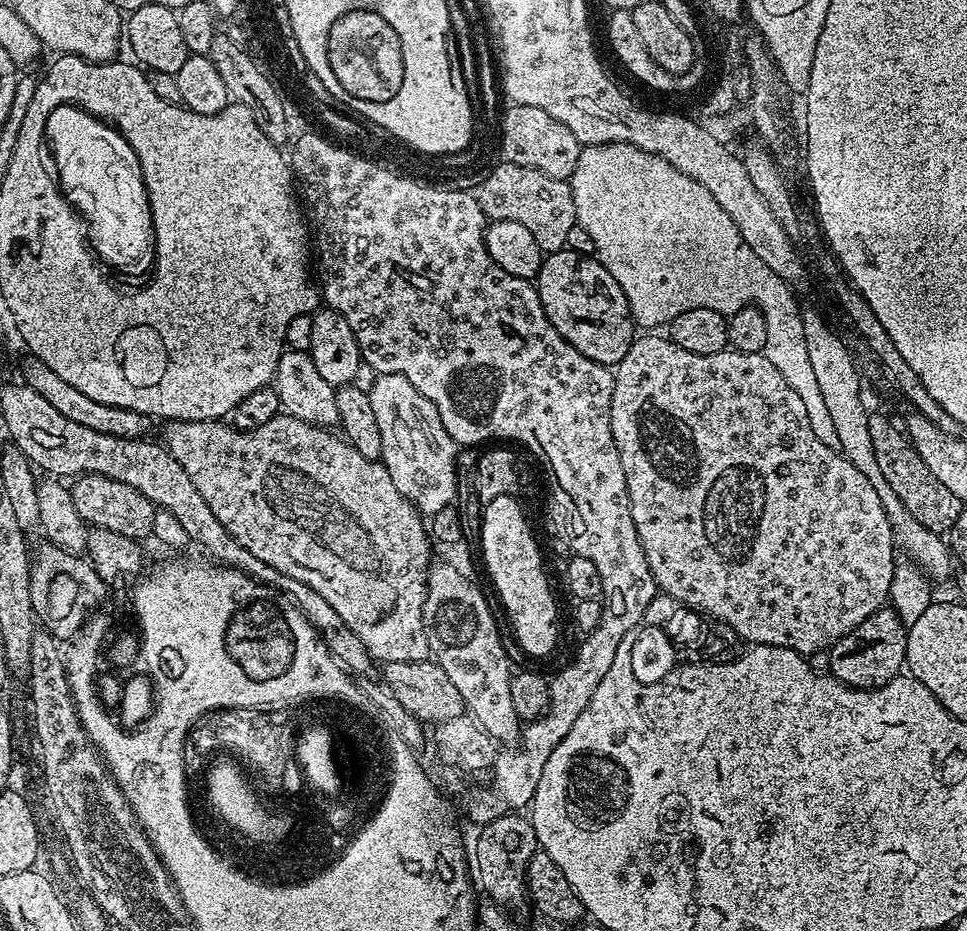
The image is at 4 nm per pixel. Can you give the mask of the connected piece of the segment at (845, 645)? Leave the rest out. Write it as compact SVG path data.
M890 606L882 607L827 649L830 654L828 672L851 688L881 688L901 675L906 664L907 641L908 630L898 614Z

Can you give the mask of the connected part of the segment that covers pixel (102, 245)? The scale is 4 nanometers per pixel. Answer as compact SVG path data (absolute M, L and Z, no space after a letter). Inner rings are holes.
M63 104L58 106L58 110L50 110L50 118L46 118L46 126L44 127L47 147L50 149L52 157L52 167L56 174L60 190L64 194L65 200L72 205L75 215L84 219L84 224L88 227L86 239L94 253L95 259L101 265L113 268L116 272L121 272L124 276L140 276L151 273L154 265L158 260L158 249L156 246L156 231L154 230L154 222L152 221L152 207L148 201L148 188L144 185L144 175L142 174L142 166L138 154L134 154L134 146L130 146L130 142L124 137L118 129L113 128L111 124L99 120L97 116L91 116L86 110L82 110L77 104Z

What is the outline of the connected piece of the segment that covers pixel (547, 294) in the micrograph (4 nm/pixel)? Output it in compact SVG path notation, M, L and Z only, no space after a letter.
M566 246L561 252L545 255L534 283L538 298L542 302L542 310L546 310L546 318L550 318L554 330L558 330L558 334L562 334L562 338L566 338L566 342L574 346L574 350L586 354L586 358L594 362L609 366L618 365L622 358L626 358L626 350L630 350L638 328L632 319L626 294L622 294L622 286L618 286L618 282L610 278L610 270L603 268L599 260L580 255Z

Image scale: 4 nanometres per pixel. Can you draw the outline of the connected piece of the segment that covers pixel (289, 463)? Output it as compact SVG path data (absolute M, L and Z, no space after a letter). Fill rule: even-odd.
M287 414L270 418L266 426L258 426L258 430L249 432L242 432L239 428L232 427L231 423L218 420L169 420L163 427L162 443L168 453L175 458L178 466L182 466L182 470L186 470L186 474L190 474L190 482L194 482L198 494L206 498L206 506L214 510L214 518L218 518L218 522L222 522L222 526L226 526L231 536L242 546L246 546L246 550L250 550L254 558L262 558L263 562L274 566L282 574L304 582L306 586L310 586L311 590L317 591L322 598L326 598L346 626L354 634L358 634L358 638L365 644L366 650L374 661L388 664L429 659L430 653L423 624L423 600L426 573L430 568L428 559L432 556L433 548L430 543L430 532L422 519L422 513L398 492L394 482L391 481L390 474L387 473L386 466L380 460L368 460L366 454L358 454L358 450L354 450L354 446L349 444L343 435L327 427L300 421Z

